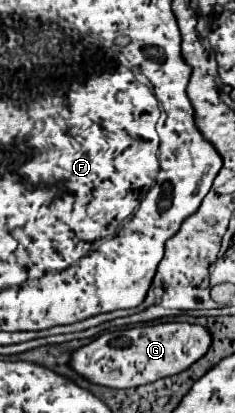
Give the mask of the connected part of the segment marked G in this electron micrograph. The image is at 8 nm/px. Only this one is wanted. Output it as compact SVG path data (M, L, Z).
M157 323L133 329L109 329L89 345L77 349L71 367L85 379L113 387L127 389L153 383L161 377L177 375L199 361L211 347L213 335L207 327L191 323Z

